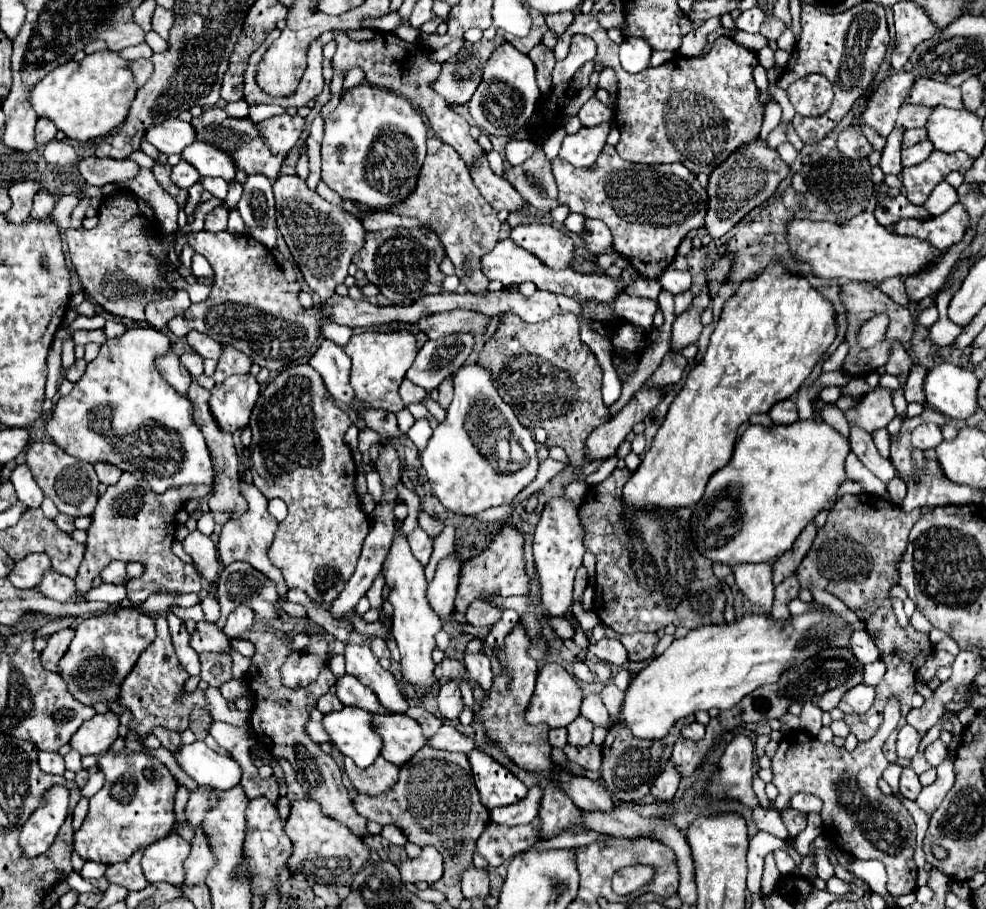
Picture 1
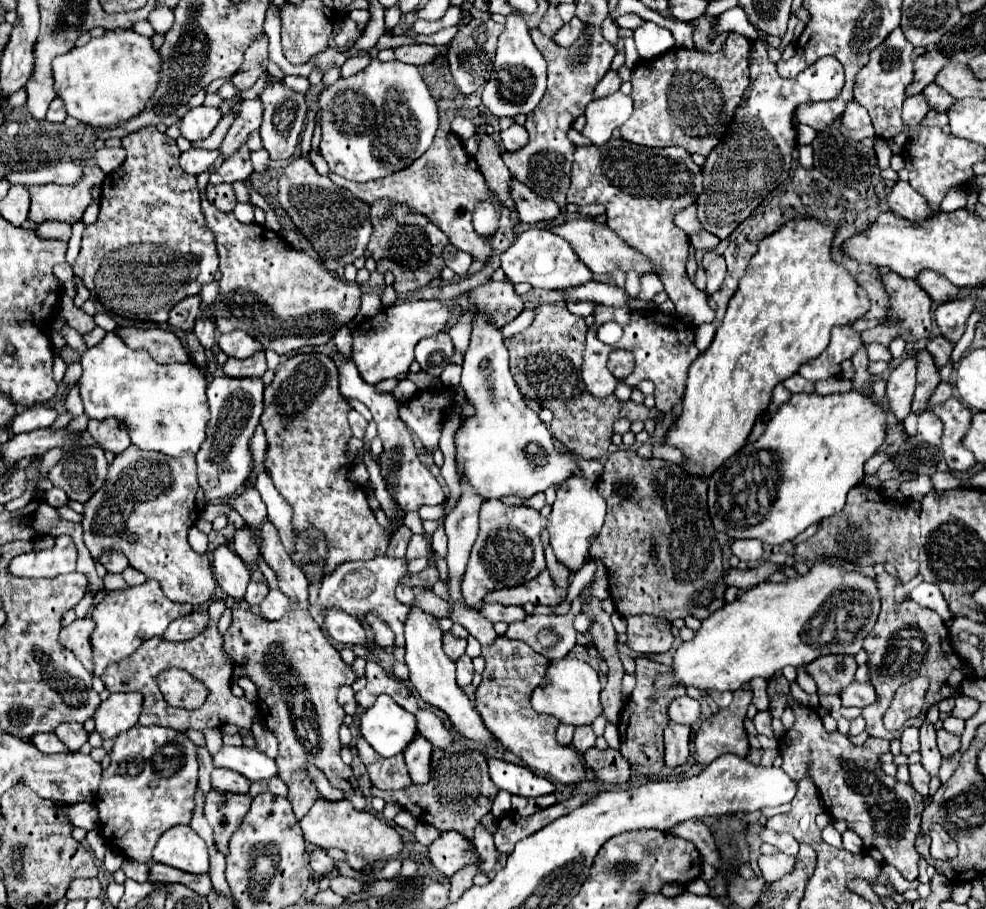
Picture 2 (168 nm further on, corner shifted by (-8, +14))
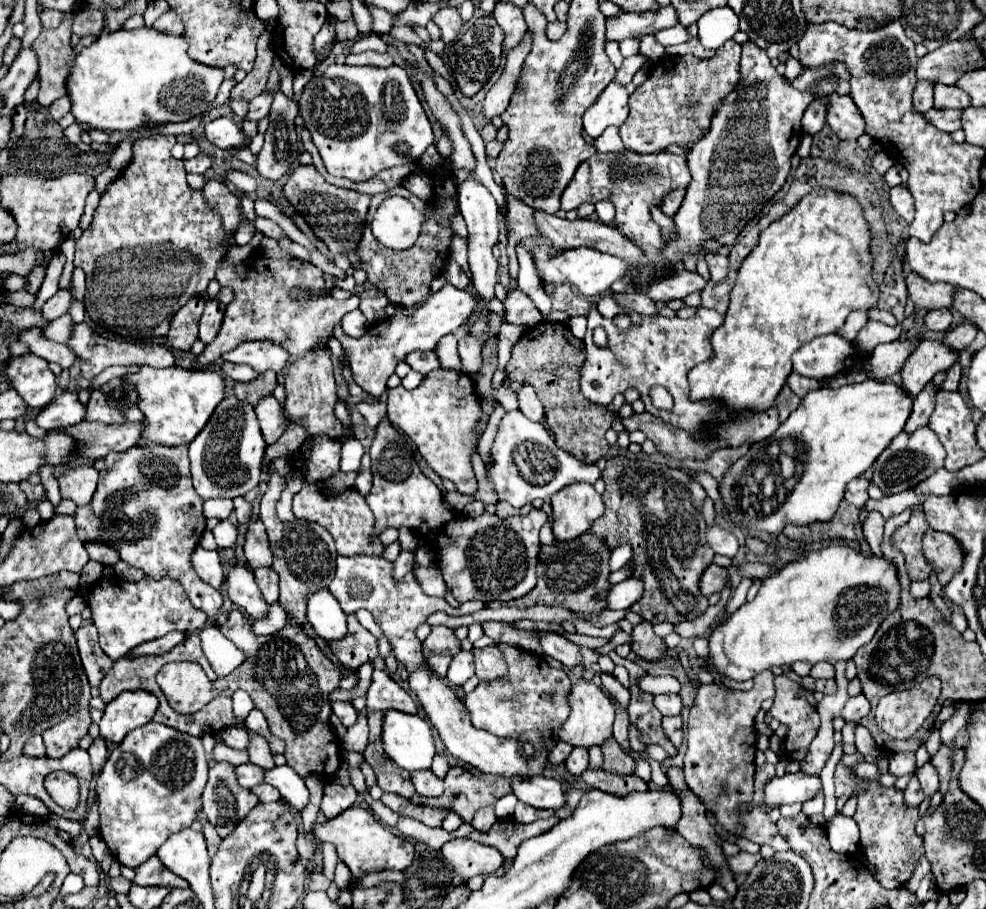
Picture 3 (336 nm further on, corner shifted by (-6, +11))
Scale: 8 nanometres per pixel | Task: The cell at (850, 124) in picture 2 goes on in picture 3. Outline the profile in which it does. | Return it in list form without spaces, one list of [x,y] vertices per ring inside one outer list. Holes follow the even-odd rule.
[[[838,93],[828,95],[828,125],[832,131],[846,141],[856,141],[864,133],[864,117],[850,97],[840,97]]]

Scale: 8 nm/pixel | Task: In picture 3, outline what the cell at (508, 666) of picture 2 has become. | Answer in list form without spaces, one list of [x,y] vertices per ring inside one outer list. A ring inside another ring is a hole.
[[[498,643],[498,647],[508,665],[508,675],[504,679],[494,679],[488,683],[480,681],[480,685],[462,699],[466,709],[470,711],[472,725],[496,737],[540,731],[544,743],[548,743],[548,751],[552,751],[558,741],[556,729],[566,721],[570,713],[566,705],[566,695],[572,687],[568,675],[562,669],[548,667],[540,655],[530,653],[522,647],[512,647],[506,643]]]

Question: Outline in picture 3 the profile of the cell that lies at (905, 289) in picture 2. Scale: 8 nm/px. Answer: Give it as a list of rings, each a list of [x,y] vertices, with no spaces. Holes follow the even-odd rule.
[[[908,273],[906,289],[916,311],[922,311],[922,309],[932,311],[932,309],[942,309],[952,305],[954,287],[948,283],[930,283],[914,273]]]

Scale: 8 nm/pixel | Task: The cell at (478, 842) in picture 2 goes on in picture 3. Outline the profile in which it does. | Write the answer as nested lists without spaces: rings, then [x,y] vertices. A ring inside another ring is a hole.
[[[492,805],[490,807],[482,807],[472,819],[472,827],[476,827],[476,831],[480,831],[480,833],[488,831],[494,823],[496,823],[496,815],[494,815],[494,807]]]

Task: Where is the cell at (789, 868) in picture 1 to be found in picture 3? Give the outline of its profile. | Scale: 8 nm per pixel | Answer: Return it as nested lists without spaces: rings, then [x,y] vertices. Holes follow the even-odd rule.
[[[762,671],[754,679],[750,691],[724,691],[710,687],[696,695],[688,719],[688,751],[684,757],[684,777],[688,787],[704,797],[708,809],[716,815],[718,823],[734,835],[742,835],[758,845],[770,845],[776,851],[788,851],[788,841],[778,833],[776,825],[770,823],[762,805],[754,805],[746,815],[736,813],[740,803],[750,803],[754,795],[754,753],[756,753],[756,729],[754,717],[760,703],[774,697],[774,675]]]

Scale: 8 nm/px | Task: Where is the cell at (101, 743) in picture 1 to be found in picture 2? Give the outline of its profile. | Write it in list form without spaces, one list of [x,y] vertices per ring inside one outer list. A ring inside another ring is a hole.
[[[126,692],[126,694],[110,694],[106,702],[100,704],[96,720],[96,732],[104,738],[116,738],[118,734],[130,730],[142,712],[144,696],[142,692]]]

